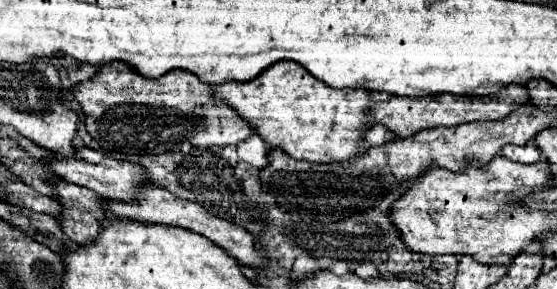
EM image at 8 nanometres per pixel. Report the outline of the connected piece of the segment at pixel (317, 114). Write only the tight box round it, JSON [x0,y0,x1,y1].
[213,62,371,162]

